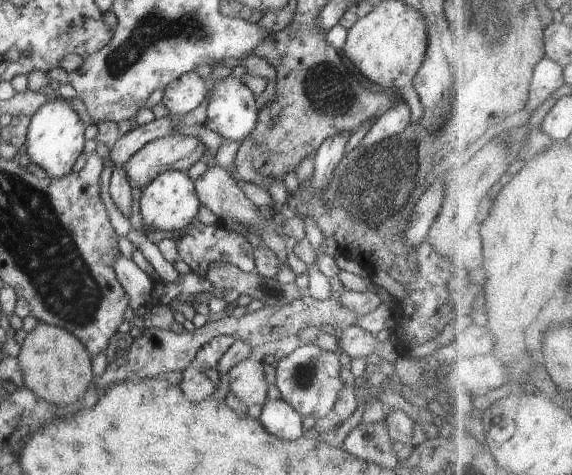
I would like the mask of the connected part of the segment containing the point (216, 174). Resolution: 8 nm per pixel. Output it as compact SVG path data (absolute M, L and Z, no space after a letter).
M209 167L206 172L203 172L197 180L195 180L195 194L199 198L201 205L206 206L215 216L221 221L226 218L235 218L237 222L245 225L255 227L262 230L259 237L262 244L267 246L279 258L281 266L287 266L287 252L286 245L275 230L275 224L272 220L267 220L265 215L259 212L259 207L255 206L245 193L239 188L236 180L221 167Z

